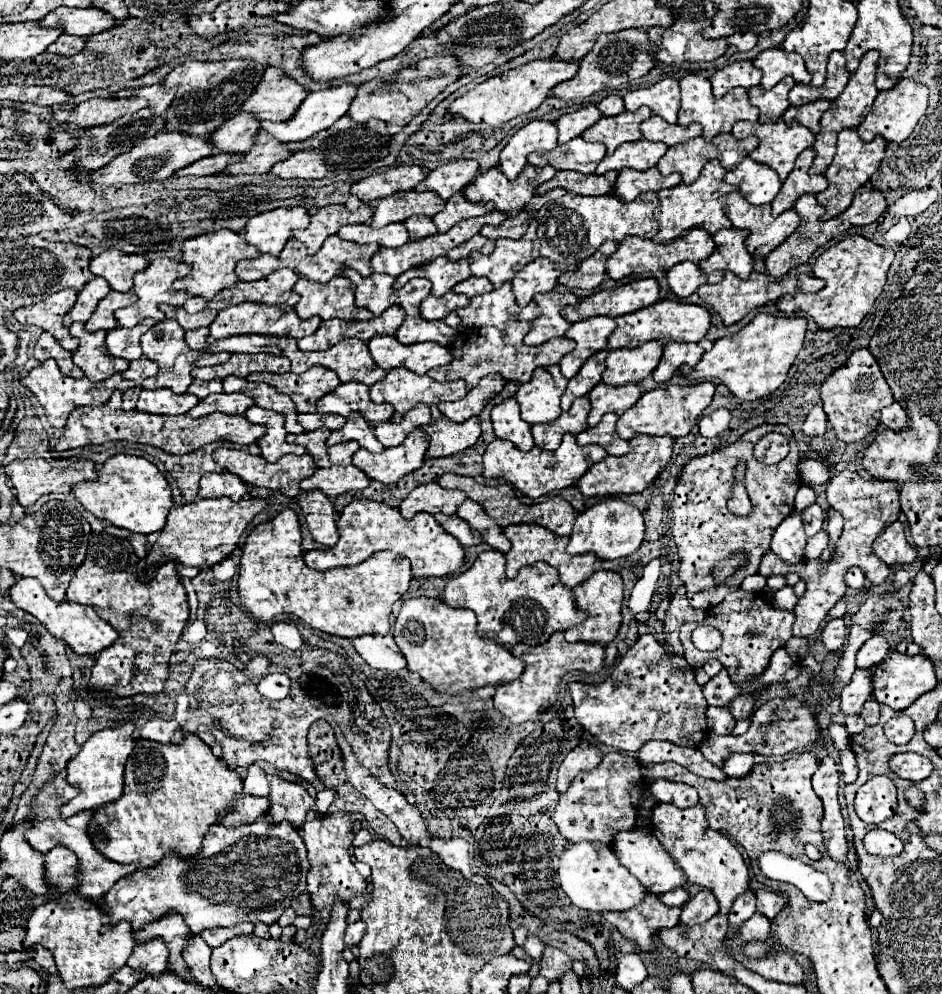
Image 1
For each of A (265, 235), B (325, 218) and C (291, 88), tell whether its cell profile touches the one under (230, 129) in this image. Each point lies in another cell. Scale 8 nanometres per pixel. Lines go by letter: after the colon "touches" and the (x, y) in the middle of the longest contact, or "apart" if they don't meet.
A: apart
B: apart
C: touches (250, 113)

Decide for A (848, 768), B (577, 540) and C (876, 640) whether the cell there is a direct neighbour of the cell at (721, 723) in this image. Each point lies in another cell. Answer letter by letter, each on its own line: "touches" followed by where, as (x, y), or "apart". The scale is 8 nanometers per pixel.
A: apart
B: apart
C: apart

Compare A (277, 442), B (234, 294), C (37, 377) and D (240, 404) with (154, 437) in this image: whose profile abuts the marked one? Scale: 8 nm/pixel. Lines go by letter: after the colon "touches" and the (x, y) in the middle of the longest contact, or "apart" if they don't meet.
A: touches (256, 423)
B: apart
C: touches (92, 405)
D: touches (214, 412)

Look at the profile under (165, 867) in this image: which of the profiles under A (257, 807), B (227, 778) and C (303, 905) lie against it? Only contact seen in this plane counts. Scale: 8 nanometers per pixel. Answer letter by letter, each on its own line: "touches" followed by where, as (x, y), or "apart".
A: touches (239, 825)
B: touches (179, 853)
C: touches (297, 896)

